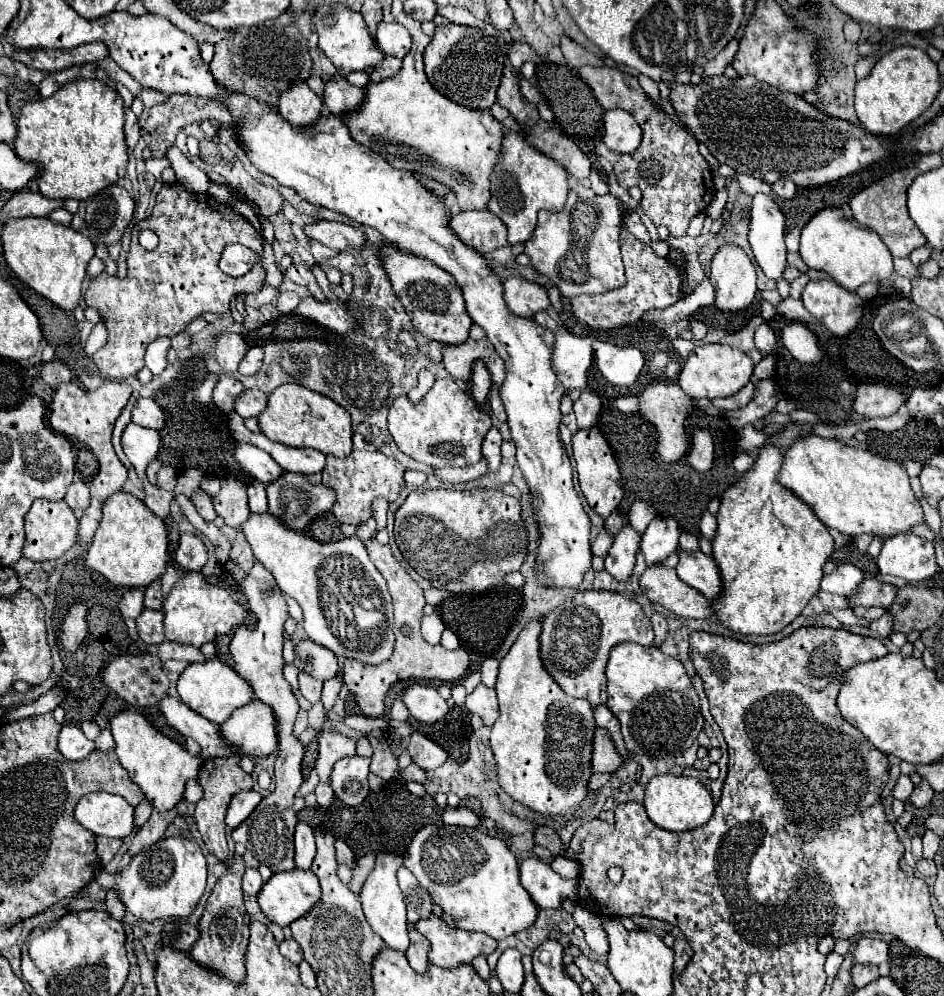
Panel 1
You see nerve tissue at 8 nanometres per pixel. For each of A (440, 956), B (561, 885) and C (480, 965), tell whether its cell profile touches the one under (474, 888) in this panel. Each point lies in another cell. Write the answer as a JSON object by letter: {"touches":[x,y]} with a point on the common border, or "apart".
{"A":{"touches":[477,931]},"B":{"touches":[524,886]},"C":"apart"}

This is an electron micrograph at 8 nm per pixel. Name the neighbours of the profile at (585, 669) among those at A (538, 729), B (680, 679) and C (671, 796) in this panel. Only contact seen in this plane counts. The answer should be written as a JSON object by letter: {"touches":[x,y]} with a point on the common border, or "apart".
{"A":{"touches":[552,674]},"B":{"touches":[608,658]},"C":"apart"}

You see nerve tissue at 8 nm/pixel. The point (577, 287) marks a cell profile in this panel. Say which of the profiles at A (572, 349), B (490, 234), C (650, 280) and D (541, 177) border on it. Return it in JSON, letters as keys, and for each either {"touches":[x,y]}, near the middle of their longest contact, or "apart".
{"A":"apart","B":"apart","C":{"touches":[621,260]},"D":{"touches":[549,212]}}

